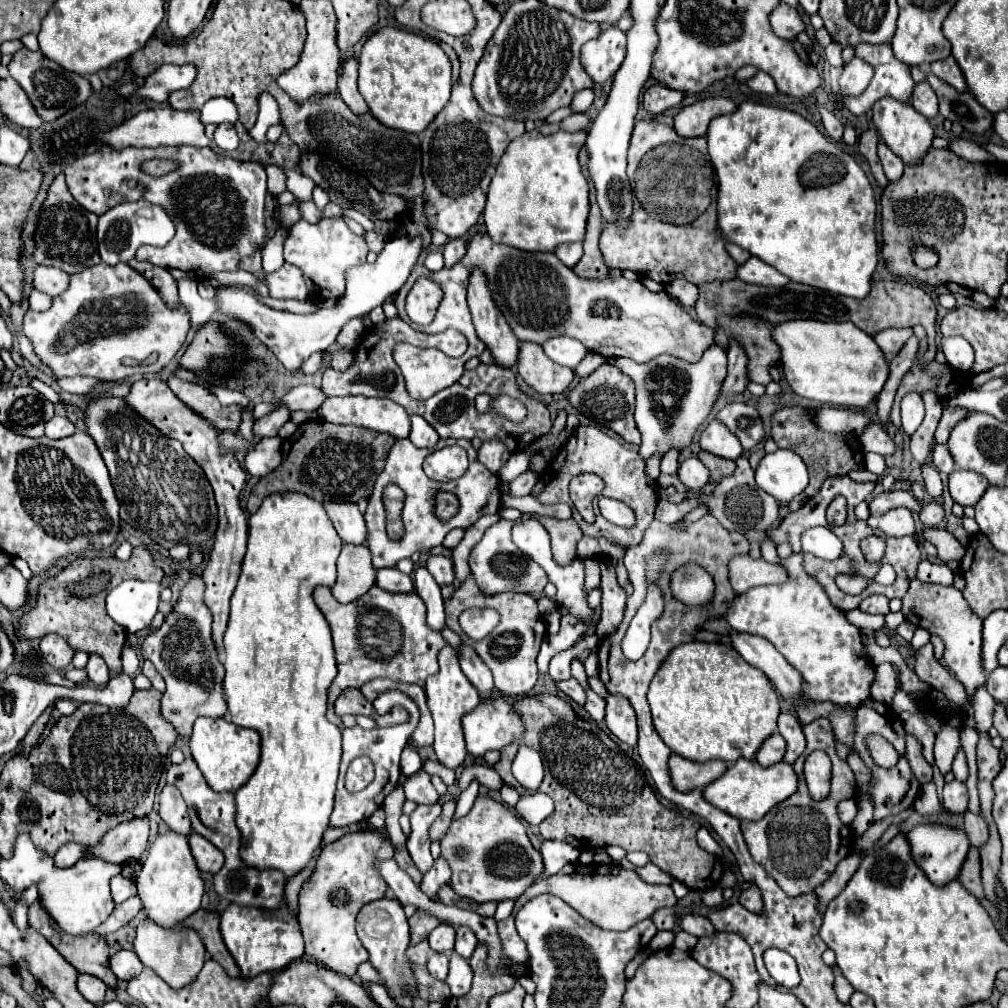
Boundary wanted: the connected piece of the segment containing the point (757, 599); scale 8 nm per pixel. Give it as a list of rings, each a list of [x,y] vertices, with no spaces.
[[[793,553],[787,559],[779,559],[777,565],[781,565],[787,571],[787,581],[777,583],[773,587],[753,587],[747,593],[737,595],[725,615],[727,623],[735,631],[745,631],[769,639],[775,645],[775,649],[787,659],[787,663],[801,673],[805,697],[819,703],[831,701],[839,709],[861,707],[865,701],[871,699],[871,685],[875,681],[875,667],[869,661],[869,655],[865,653],[865,645],[861,643],[861,631],[855,625],[851,625],[845,613],[829,601],[823,585],[803,569],[801,553]]]

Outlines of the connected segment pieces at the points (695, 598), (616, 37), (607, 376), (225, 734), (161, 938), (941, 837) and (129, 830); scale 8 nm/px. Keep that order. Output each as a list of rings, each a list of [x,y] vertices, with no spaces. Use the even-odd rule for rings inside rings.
[[[695,561],[681,565],[671,575],[671,595],[687,607],[707,607],[715,595],[713,577]]]
[[[609,27],[581,47],[581,65],[595,83],[605,83],[625,59],[627,37],[617,27]]]
[[[605,363],[591,377],[581,379],[579,385],[571,391],[569,403],[579,413],[589,417],[593,423],[613,429],[617,435],[621,435],[625,439],[625,443],[629,443],[629,445],[639,445],[641,443],[641,435],[639,435],[639,431],[635,427],[635,421],[633,421],[635,387],[633,387],[633,381],[627,375],[623,375],[615,365]]]
[[[197,719],[193,725],[193,735],[189,739],[189,747],[193,753],[195,763],[199,765],[203,777],[207,779],[209,787],[215,791],[237,791],[241,789],[247,779],[253,775],[259,753],[261,753],[261,737],[255,729],[245,729],[229,719]]]
[[[143,919],[137,925],[137,937],[133,941],[133,949],[141,963],[149,969],[153,969],[163,981],[167,981],[169,987],[181,989],[189,983],[193,983],[203,969],[203,963],[207,959],[207,951],[203,945],[203,939],[195,929],[165,929],[153,923],[151,919]]]
[[[927,823],[927,825],[915,827],[911,833],[907,833],[907,839],[911,843],[915,863],[927,873],[927,877],[935,885],[945,885],[951,879],[957,879],[957,875],[961,871],[961,863],[965,861],[963,857],[969,851],[969,837],[963,829],[955,829],[955,827],[947,827],[947,825],[939,825],[939,823]]]
[[[135,817],[111,829],[97,847],[91,847],[91,851],[95,857],[109,859],[115,863],[137,861],[147,849],[147,837],[149,837],[147,817]]]

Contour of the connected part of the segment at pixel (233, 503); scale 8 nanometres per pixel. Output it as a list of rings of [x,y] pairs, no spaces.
[[[157,377],[135,381],[131,387],[131,393],[125,397],[125,403],[139,417],[143,417],[155,429],[159,429],[163,435],[183,443],[183,449],[205,471],[205,475],[213,487],[215,501],[219,507],[219,529],[215,533],[215,545],[209,555],[209,563],[203,571],[203,581],[205,581],[205,603],[207,603],[209,611],[213,613],[213,641],[217,643],[217,649],[223,655],[221,639],[223,639],[223,633],[225,633],[225,627],[229,621],[229,599],[235,591],[235,585],[239,579],[239,567],[241,567],[245,547],[247,547],[247,519],[239,507],[239,493],[245,485],[247,475],[235,455],[225,455],[225,457],[217,455],[217,429],[209,427],[209,423],[205,423],[205,419],[201,419],[199,415],[193,415],[191,411],[187,411],[185,403],[181,403],[173,395],[173,391],[169,391],[165,381],[161,381]]]

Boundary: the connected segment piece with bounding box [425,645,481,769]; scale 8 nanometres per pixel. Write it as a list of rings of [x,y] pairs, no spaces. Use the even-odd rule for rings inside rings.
[[[445,647],[438,655],[439,673],[431,675],[427,679],[425,685],[425,693],[427,693],[427,703],[435,721],[435,753],[437,759],[449,767],[449,769],[457,769],[459,765],[463,765],[465,757],[467,757],[467,749],[465,749],[465,739],[463,739],[463,729],[461,729],[461,717],[469,711],[473,711],[481,697],[479,691],[469,683],[469,679],[463,675],[463,671],[459,669],[459,659],[453,647]]]

